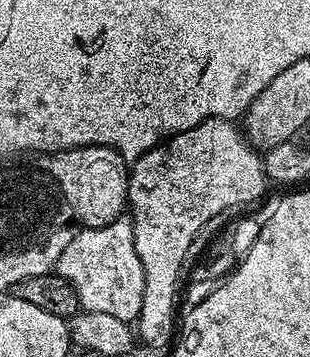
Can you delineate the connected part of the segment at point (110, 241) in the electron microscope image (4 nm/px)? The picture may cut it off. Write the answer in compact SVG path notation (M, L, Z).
M118 218L100 228L83 228L62 251L54 271L68 280L73 290L77 290L80 309L97 314L110 314L113 318L128 322L138 321L141 302L145 298L145 270L141 266L141 258L137 258L135 226L130 219Z

